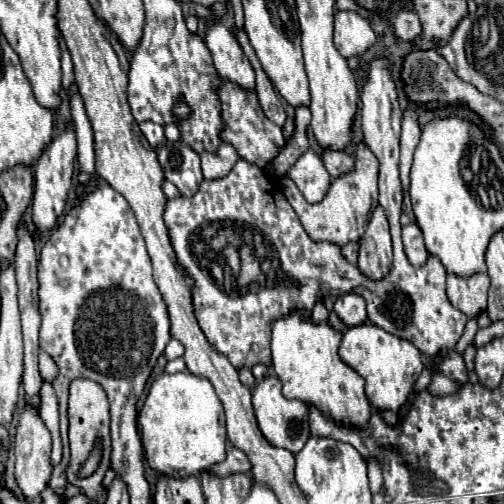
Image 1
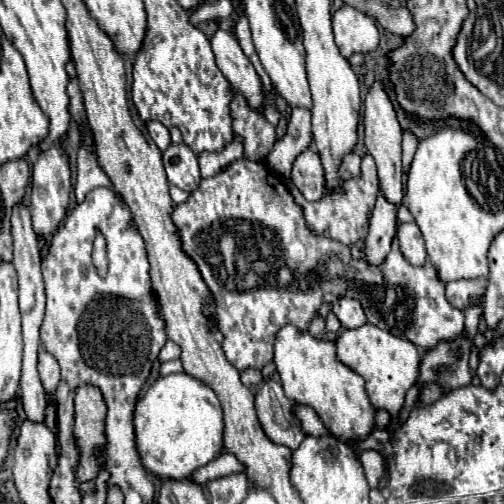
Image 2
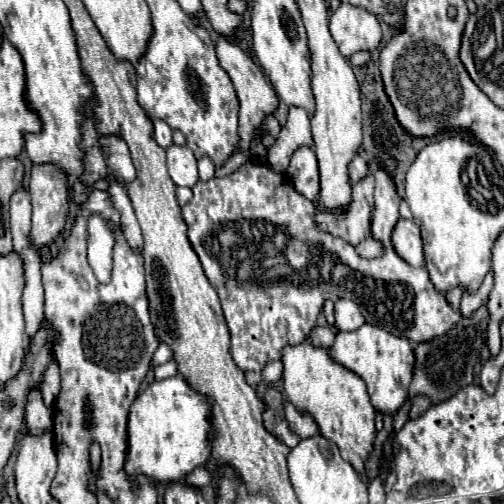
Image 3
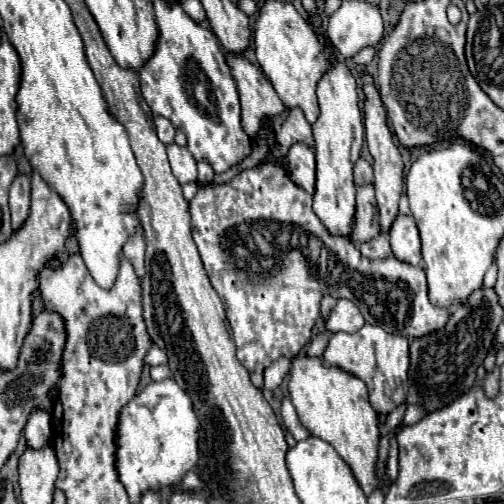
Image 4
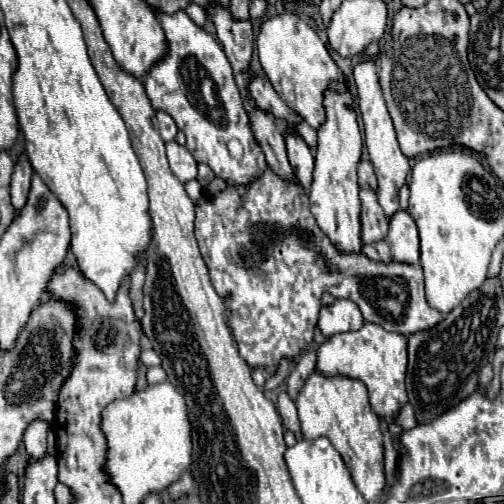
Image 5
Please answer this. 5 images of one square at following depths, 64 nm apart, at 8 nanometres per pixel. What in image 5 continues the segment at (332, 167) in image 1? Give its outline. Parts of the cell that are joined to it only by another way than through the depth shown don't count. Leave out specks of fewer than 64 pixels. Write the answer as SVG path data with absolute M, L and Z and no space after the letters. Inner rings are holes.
M362 160L358 164L358 184L360 184L360 188L376 190L376 176L374 176L374 168L370 162Z

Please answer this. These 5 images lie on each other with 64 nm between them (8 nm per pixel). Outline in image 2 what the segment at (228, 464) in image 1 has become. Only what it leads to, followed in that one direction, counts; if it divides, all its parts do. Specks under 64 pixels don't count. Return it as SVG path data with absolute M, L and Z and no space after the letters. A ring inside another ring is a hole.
M222 452L216 460L212 460L210 464L198 468L194 474L192 474L192 480L196 480L198 484L204 484L208 480L214 480L214 478L220 478L220 476L228 476L232 472L244 472L244 464L230 452Z

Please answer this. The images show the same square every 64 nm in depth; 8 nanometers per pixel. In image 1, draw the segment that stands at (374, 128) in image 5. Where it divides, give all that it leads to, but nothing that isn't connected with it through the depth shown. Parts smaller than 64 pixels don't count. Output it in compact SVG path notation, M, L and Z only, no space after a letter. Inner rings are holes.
M378 206L370 218L370 224L360 238L358 250L358 270L370 280L382 280L392 266L392 242L388 232L388 222Z

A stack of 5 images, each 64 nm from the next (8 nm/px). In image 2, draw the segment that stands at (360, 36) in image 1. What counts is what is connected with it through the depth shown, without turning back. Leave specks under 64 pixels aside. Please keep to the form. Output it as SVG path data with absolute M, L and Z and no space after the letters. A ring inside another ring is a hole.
M342 6L336 10L332 16L332 26L336 46L344 58L376 50L378 46L380 36L374 20L352 6Z

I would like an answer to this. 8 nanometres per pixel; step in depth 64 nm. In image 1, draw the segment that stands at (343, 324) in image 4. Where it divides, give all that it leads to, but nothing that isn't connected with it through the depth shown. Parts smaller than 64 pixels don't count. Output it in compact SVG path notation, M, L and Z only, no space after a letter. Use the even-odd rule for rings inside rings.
M344 294L336 300L334 312L346 326L358 326L366 322L366 302L360 294Z

